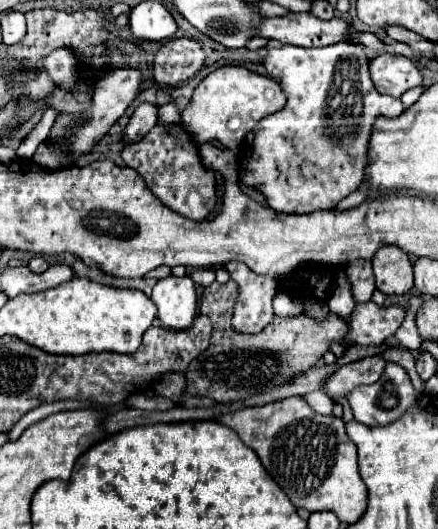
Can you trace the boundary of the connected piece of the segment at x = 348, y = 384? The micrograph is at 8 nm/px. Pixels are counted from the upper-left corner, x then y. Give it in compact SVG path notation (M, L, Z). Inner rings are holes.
M370 356L370 358L356 360L352 364L346 364L336 374L332 374L332 378L326 382L322 390L328 396L344 396L346 390L352 390L362 384L374 384L382 376L386 364L388 362L380 356Z

